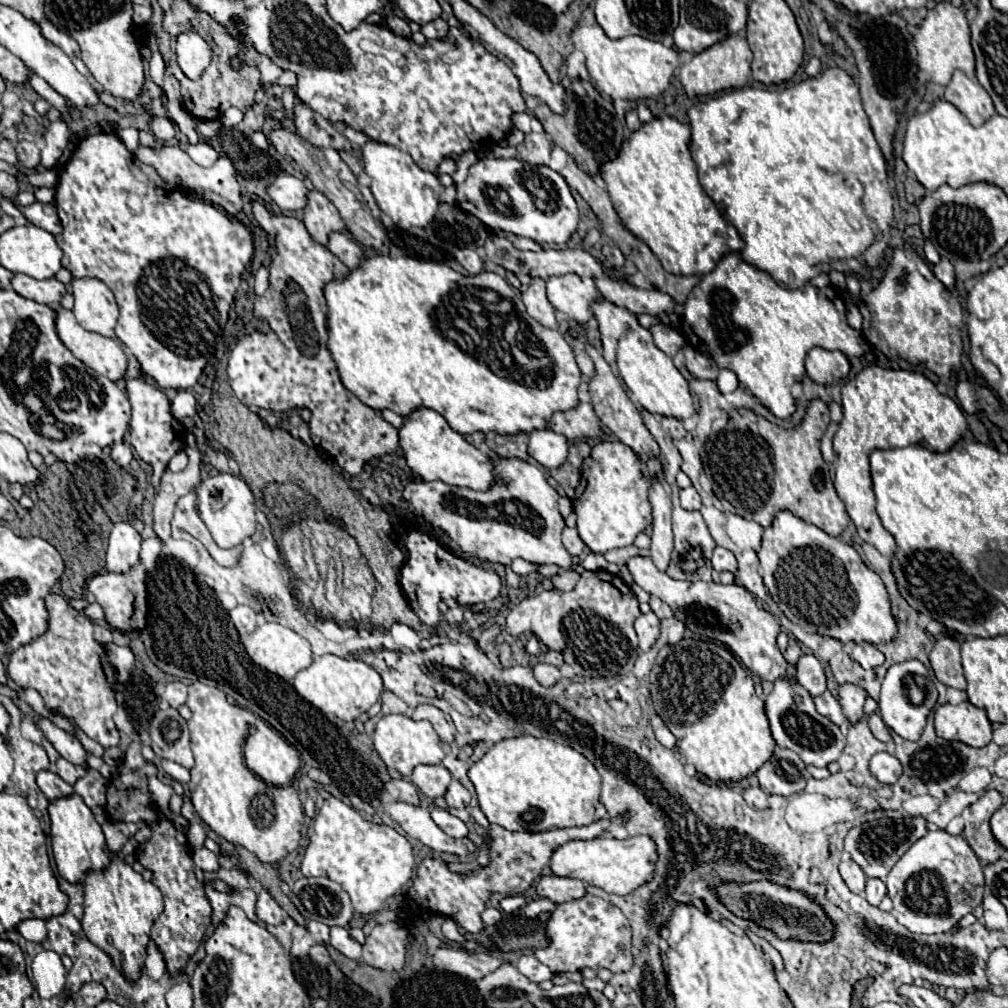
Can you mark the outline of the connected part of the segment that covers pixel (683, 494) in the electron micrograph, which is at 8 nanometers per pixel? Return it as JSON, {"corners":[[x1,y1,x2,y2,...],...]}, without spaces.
{"corners":[[693,485,687,487,687,489,681,489,681,491,679,491,679,497,681,497,681,507,683,507,683,509,693,511,693,509,699,509,699,507,701,507,701,497,699,497,699,493,695,491]]}

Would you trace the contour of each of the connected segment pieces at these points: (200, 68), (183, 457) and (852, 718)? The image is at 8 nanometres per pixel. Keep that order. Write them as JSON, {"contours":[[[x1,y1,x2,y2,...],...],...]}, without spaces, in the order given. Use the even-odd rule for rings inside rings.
{"contours":[[[197,31,181,33,177,37,177,63,189,79,199,79,211,63,209,43]],[[177,451,173,457,171,457,171,461,169,461,169,469,173,471,173,473,177,473,177,471,183,471,187,467,187,453,185,451]],[[845,683,839,687,839,703,843,709,843,715,849,723,859,723,865,713,863,713,863,703,865,703,867,693,851,683]]]}

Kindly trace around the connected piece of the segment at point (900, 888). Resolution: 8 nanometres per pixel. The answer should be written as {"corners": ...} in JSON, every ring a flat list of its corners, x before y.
{"corners":[[929,831,895,863,887,877,893,917,913,933,947,933,957,921,981,905,985,879,983,865,961,835]]}

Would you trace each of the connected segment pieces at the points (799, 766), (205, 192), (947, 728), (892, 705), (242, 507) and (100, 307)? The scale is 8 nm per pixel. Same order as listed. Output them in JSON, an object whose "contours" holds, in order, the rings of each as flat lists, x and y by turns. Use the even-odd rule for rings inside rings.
{"contours":[[[781,747,775,749,773,757,755,775,765,793,777,793,785,797,803,791,809,777,799,755]],[[161,145,157,149,139,147,137,149,137,157,143,163,147,163,149,167,155,167,155,171,159,171,159,175,163,175,163,179,167,183,171,183,171,175,173,175,175,185,179,185,183,189,189,189,195,195,203,197,205,201,209,201,209,203,225,209,231,217,235,217,243,209,243,199,241,199,241,193,239,193,239,183,235,179,235,167,233,167,233,163,227,157,219,157,215,161,215,165,209,167,209,169,199,167,197,163,193,163,193,159,183,149,171,147,171,145]],[[969,701,959,705,939,705,935,709,935,731,949,741,963,741,971,747,985,747,991,741,991,723,987,713]],[[911,659,911,661,891,665,887,669,887,675,881,685,879,709,881,709,881,717,887,723,887,727,891,727,897,735,909,741,917,741,925,727,925,719,929,711,935,707,935,703,937,703,937,689,933,681,929,679,927,669,921,661]],[[219,473,201,481,201,485,197,487,197,515,211,531,215,543,223,549,241,545,243,539,251,537,257,529,253,493,243,479,229,473]],[[95,277,73,279,71,287,73,287,73,297,75,297,73,313,79,325,87,331,95,331,95,333,115,339,113,329,119,317,119,307,115,303,111,289]]]}

